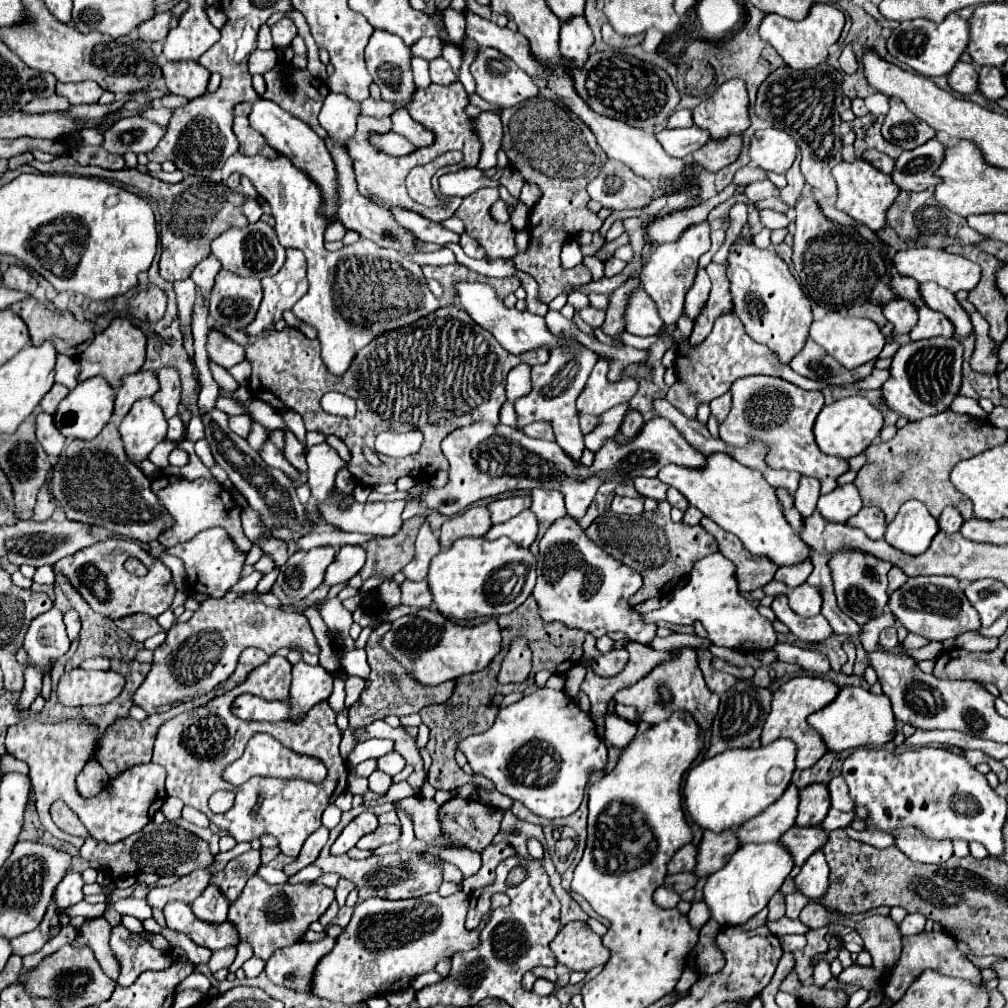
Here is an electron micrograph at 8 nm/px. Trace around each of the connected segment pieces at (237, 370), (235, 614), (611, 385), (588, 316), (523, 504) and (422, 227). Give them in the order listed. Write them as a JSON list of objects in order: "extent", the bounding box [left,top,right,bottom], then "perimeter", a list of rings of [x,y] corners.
[{"extent":[229,360,251,386],"perimeter":[[[243,360],[243,362],[239,362],[239,364],[235,364],[233,368],[231,368],[231,372],[229,372],[235,380],[237,380],[237,384],[241,386],[243,384],[243,380],[247,380],[249,376],[251,376],[251,364],[249,364],[249,360]]]},{"extent":[133,598,319,714],"perimeter":[[[207,598],[199,602],[199,608],[189,622],[175,624],[167,632],[167,640],[153,650],[151,670],[133,694],[133,702],[147,714],[155,714],[173,704],[201,698],[233,674],[239,654],[249,646],[257,646],[269,656],[287,646],[299,646],[305,652],[319,652],[311,626],[303,614],[287,614],[243,598],[237,598],[231,604],[221,598]]]},{"extent":[577,360,637,416],"perimeter":[[[599,360],[587,380],[587,386],[577,398],[577,410],[581,414],[599,416],[607,410],[611,410],[617,404],[629,402],[637,392],[637,382],[623,378],[619,382],[611,382],[607,378],[609,364],[605,360]]]},{"extent":[579,308,605,328],"perimeter":[[[585,308],[579,312],[579,316],[591,326],[591,328],[601,328],[605,322],[605,312],[597,308]]]},{"extent":[487,496,531,524],"perimeter":[[[513,496],[513,498],[491,502],[487,506],[487,510],[491,514],[491,522],[493,524],[501,524],[501,522],[507,522],[509,518],[521,514],[523,510],[527,510],[529,504],[531,504],[529,496]]]},{"extent":[391,208,459,246],"perimeter":[[[391,208],[391,214],[401,226],[411,230],[423,242],[435,242],[439,246],[445,246],[447,242],[459,242],[459,234],[455,234],[455,232],[443,228],[441,224],[435,224],[435,222],[431,222],[411,210]]]}]

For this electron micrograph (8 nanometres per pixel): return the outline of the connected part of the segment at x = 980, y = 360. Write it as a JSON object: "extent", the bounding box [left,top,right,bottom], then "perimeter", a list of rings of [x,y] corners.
{"extent":[969,312,999,376],"perimeter":[[[973,312],[971,322],[975,328],[975,350],[969,358],[969,364],[971,364],[973,372],[977,372],[977,374],[995,376],[997,368],[999,368],[999,356],[997,356],[997,348],[995,348],[997,344],[993,344],[989,338],[987,320],[979,312]]]}

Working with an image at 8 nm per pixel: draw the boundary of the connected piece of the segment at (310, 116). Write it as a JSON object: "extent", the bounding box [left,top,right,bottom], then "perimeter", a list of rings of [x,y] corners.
{"extent":[262,66,329,138],"perimeter":[[[275,66],[271,72],[263,75],[266,82],[266,91],[262,98],[273,100],[287,112],[291,112],[299,120],[309,120],[309,126],[325,138],[325,130],[317,122],[317,114],[323,106],[325,96],[329,94],[329,88],[323,80],[313,78],[307,70],[291,70],[291,82],[293,90],[287,90],[281,80],[281,70]]]}

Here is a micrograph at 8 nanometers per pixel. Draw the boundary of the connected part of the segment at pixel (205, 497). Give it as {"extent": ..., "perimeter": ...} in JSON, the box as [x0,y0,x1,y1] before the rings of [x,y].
{"extent":[151,474,249,552],"perimeter":[[[163,474],[159,476],[153,484],[151,484],[151,490],[159,496],[159,502],[171,512],[171,516],[175,518],[175,524],[173,528],[169,528],[167,532],[163,532],[159,536],[159,542],[169,548],[169,546],[175,546],[175,544],[183,544],[183,542],[189,542],[193,536],[197,536],[199,532],[207,530],[207,528],[213,528],[213,526],[221,526],[225,528],[231,538],[235,540],[235,544],[243,550],[243,552],[249,552],[249,538],[243,534],[243,528],[239,524],[239,508],[235,504],[231,494],[221,488],[219,484],[215,482],[209,482],[205,478],[197,478],[197,480],[185,480],[185,478],[179,478],[179,476],[169,476],[169,474]]]}

